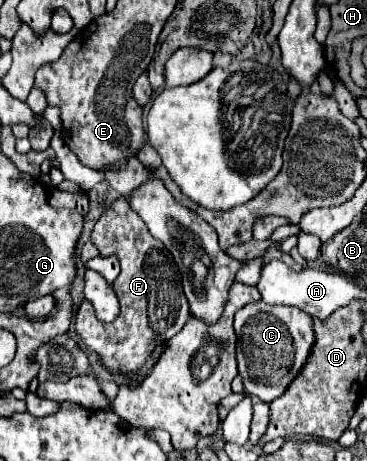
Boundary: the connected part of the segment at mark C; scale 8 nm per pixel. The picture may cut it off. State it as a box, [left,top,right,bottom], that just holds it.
[234,301,316,403]

